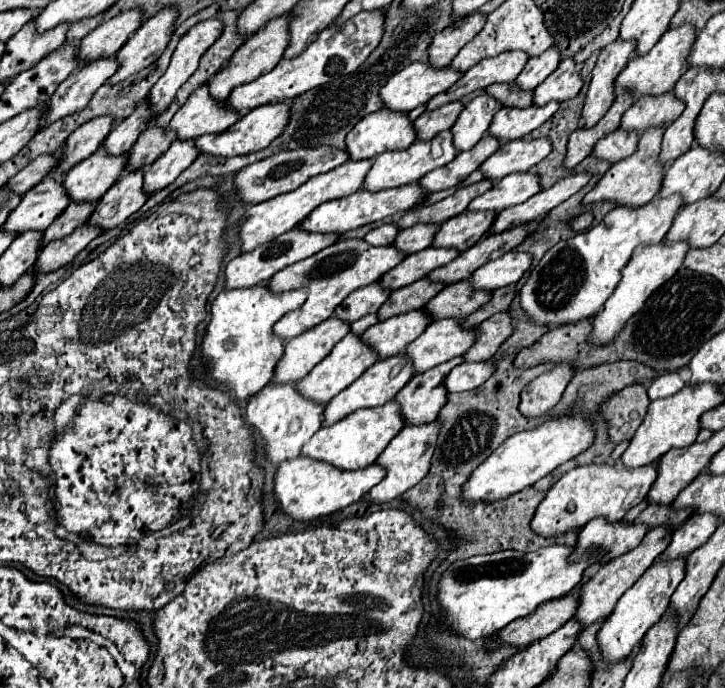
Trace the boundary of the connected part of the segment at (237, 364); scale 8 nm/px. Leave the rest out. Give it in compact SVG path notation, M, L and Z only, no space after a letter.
M268 284L224 290L212 304L212 320L202 342L202 356L214 366L212 378L224 382L236 398L244 400L264 388L274 376L274 368L284 354L284 340L272 332L272 326L290 310L306 302L306 290L272 292Z

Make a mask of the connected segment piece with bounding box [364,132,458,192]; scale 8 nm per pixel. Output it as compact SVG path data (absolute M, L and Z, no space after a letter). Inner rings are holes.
M444 132L444 138L442 138L442 150L444 154L440 158L432 158L430 156L430 146L432 142L422 142L422 140L416 140L412 146L404 148L404 150L390 150L390 152L384 152L380 154L376 160L374 160L374 166L372 170L368 172L366 180L364 180L364 188L366 190L372 190L372 192L378 192L378 190L386 190L386 188L398 188L398 186L404 186L404 184L412 184L412 182L418 182L422 176L426 176L428 172L448 164L450 160L454 160L454 156L458 154L458 150L454 148L452 144L452 134L450 132Z

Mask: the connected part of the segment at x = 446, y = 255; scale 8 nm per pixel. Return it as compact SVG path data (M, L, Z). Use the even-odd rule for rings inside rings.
M424 248L422 252L410 254L404 262L400 262L396 268L384 274L380 284L388 290L396 290L402 286L408 286L420 278L426 278L432 270L452 262L458 256L458 250L454 248Z

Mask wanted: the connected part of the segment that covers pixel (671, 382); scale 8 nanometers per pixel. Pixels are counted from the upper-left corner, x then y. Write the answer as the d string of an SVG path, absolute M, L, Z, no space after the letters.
M676 372L662 374L660 378L656 378L656 380L648 386L648 398L650 398L650 400L666 398L666 396L670 396L670 394L676 394L682 386L684 386L684 382L682 382L682 378L680 378Z

